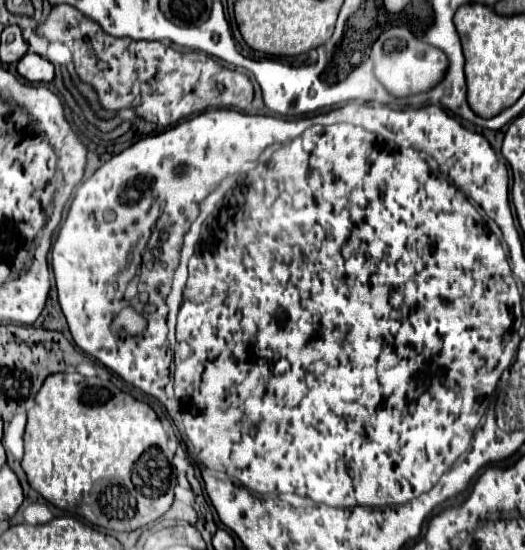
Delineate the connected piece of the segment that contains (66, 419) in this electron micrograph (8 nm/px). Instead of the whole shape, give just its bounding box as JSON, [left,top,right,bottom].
[21,373,173,533]

